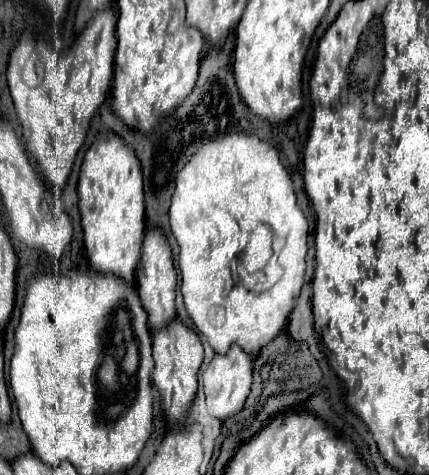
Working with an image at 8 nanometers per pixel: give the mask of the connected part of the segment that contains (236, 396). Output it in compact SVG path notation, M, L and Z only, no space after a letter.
M234 344L226 354L216 354L210 360L210 364L202 372L202 382L204 382L208 412L212 416L222 420L240 412L252 388L252 356L248 356L248 352L244 352L238 344Z

